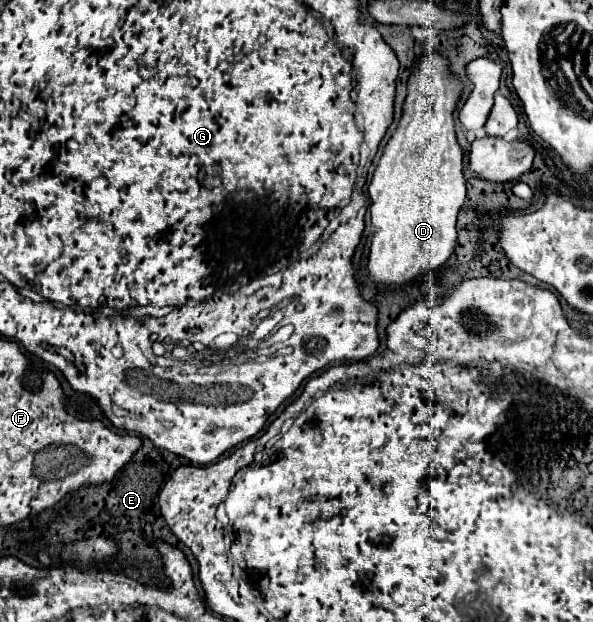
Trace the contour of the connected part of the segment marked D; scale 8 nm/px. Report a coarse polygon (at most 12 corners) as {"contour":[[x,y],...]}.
{"contour":[[425,55],[369,185],[369,275],[441,267],[465,201],[463,83]]}

